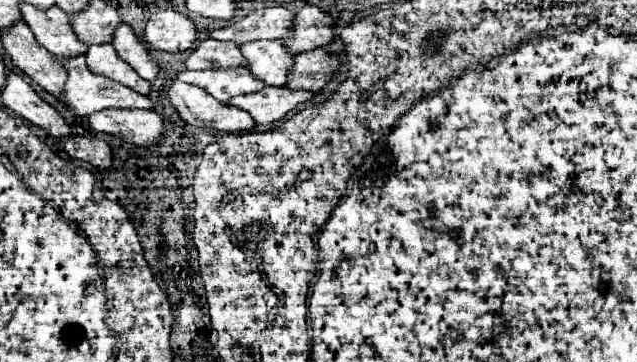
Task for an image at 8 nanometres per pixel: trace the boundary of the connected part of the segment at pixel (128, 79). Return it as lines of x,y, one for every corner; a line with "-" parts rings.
110,43
106,45
88,45
86,49
88,69
96,75
110,77
142,95
150,93
150,81
144,81
126,61
122,61

